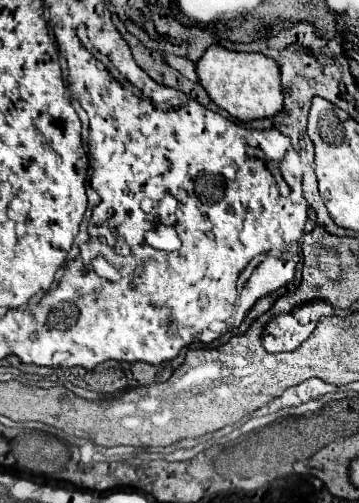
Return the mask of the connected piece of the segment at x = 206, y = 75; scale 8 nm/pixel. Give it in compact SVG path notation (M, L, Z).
M212 45L196 63L196 73L210 99L240 121L266 119L282 111L284 97L280 87L280 67L260 51L236 53L220 45Z

